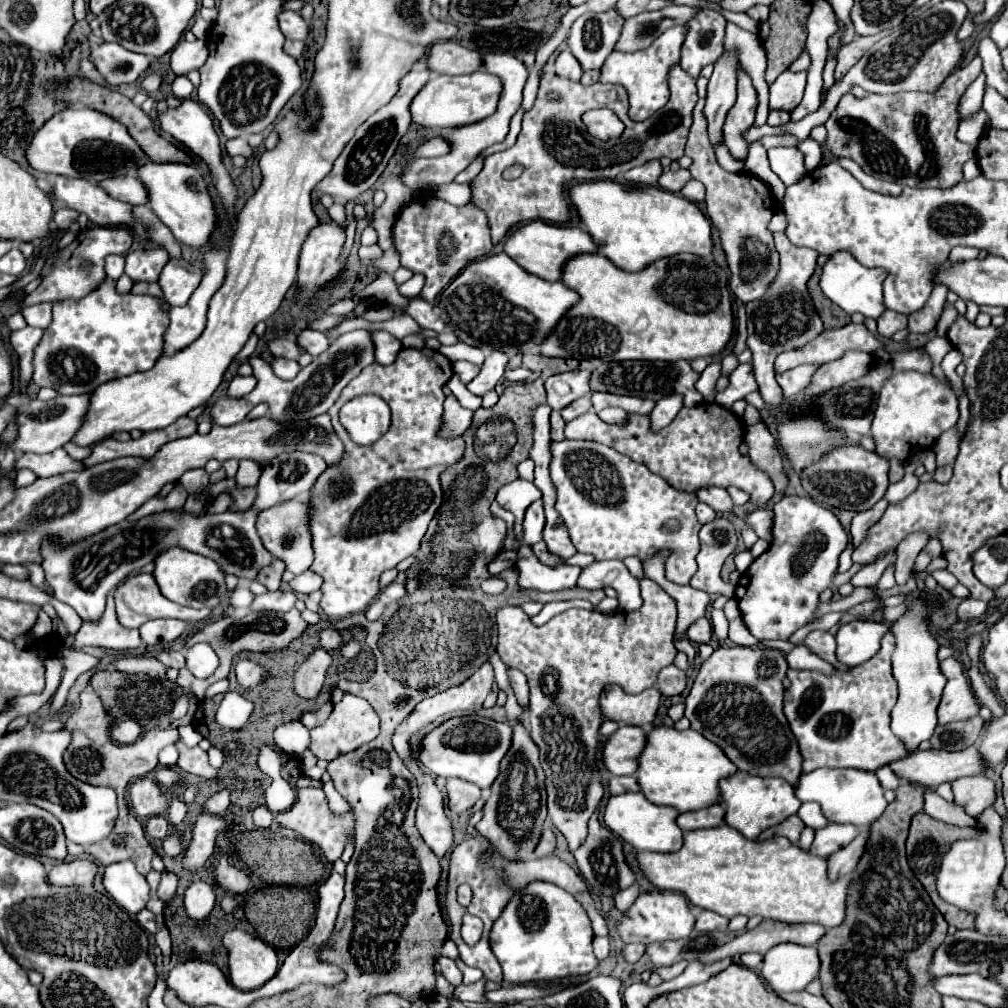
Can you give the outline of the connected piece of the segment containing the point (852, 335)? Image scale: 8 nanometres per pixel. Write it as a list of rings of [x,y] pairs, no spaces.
[[[847,324],[835,330],[823,330],[805,348],[783,352],[775,360],[775,372],[791,370],[799,364],[825,364],[841,358],[849,350],[875,352],[883,344],[865,328],[865,324]]]

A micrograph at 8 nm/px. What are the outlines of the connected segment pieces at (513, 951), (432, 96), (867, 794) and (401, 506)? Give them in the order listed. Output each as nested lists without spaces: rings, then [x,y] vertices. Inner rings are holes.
[[[529,882],[513,894],[491,930],[491,950],[503,966],[503,982],[561,982],[597,968],[591,948],[593,930],[583,906],[551,882]]]
[[[477,70],[467,76],[433,76],[413,98],[411,104],[413,122],[433,130],[479,122],[495,112],[497,98],[501,96],[501,88],[503,88],[501,80],[497,80],[497,76],[485,70]]]
[[[819,768],[803,774],[795,788],[795,794],[801,802],[817,802],[829,822],[847,822],[859,828],[867,828],[869,824],[873,824],[873,820],[877,820],[887,806],[883,788],[875,772],[865,772],[857,768]]]
[[[403,348],[393,364],[383,366],[375,362],[363,368],[361,374],[343,388],[339,400],[329,410],[333,428],[337,436],[343,440],[347,452],[343,460],[337,466],[327,468],[313,486],[315,510],[311,520],[311,534],[313,534],[315,560],[311,564],[311,570],[323,578],[321,610],[331,620],[339,620],[349,614],[363,612],[373,602],[373,596],[379,594],[379,574],[383,574],[387,568],[397,566],[409,554],[419,550],[419,542],[425,536],[431,518],[441,508],[443,492],[439,484],[439,474],[451,464],[455,464],[457,460],[461,460],[465,452],[463,440],[439,438],[443,402],[445,402],[445,394],[441,386],[451,378],[451,374],[453,374],[451,362],[443,354],[431,348],[419,348],[419,350]],[[365,392],[373,392],[381,396],[389,404],[393,418],[391,418],[391,428],[383,438],[379,438],[375,444],[359,446],[349,440],[349,434],[339,424],[337,414],[347,400],[361,396]]]

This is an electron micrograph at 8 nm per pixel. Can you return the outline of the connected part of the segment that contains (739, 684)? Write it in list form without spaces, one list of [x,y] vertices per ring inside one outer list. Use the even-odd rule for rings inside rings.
[[[744,646],[717,648],[717,650],[711,654],[711,658],[701,664],[699,676],[695,678],[693,688],[691,688],[691,692],[689,692],[687,700],[685,700],[685,704],[687,704],[685,716],[687,716],[689,722],[691,722],[691,730],[695,730],[695,732],[703,734],[707,740],[715,742],[715,744],[727,754],[727,758],[729,758],[741,772],[745,772],[745,774],[755,774],[755,776],[779,776],[779,778],[785,778],[785,780],[793,786],[793,784],[797,784],[797,776],[801,776],[801,760],[803,760],[803,758],[801,758],[801,754],[799,754],[799,746],[797,746],[797,740],[795,740],[795,736],[793,736],[793,732],[791,732],[791,728],[789,728],[789,722],[787,722],[787,718],[785,718],[785,714],[783,714],[783,692],[785,692],[785,688],[783,688],[783,678],[785,678],[785,672],[787,672],[787,662],[785,662],[783,652],[779,652],[779,650]]]

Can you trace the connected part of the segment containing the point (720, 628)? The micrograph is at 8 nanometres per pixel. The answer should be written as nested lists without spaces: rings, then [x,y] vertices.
[[[713,608],[711,612],[711,621],[713,634],[720,639],[726,639],[728,637],[729,626],[723,610]]]

